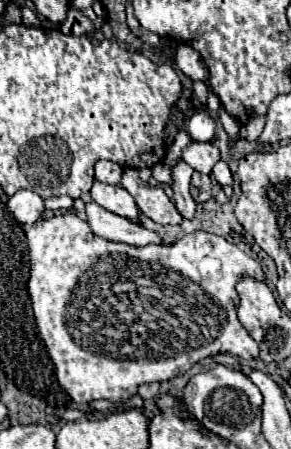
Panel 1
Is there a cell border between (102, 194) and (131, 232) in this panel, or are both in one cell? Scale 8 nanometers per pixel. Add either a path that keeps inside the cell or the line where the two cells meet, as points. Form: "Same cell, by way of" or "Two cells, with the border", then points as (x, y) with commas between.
Two cells, with the border (93, 200), (98, 205), (104, 207), (104, 209), (110, 211), (110, 213), (139, 222)

